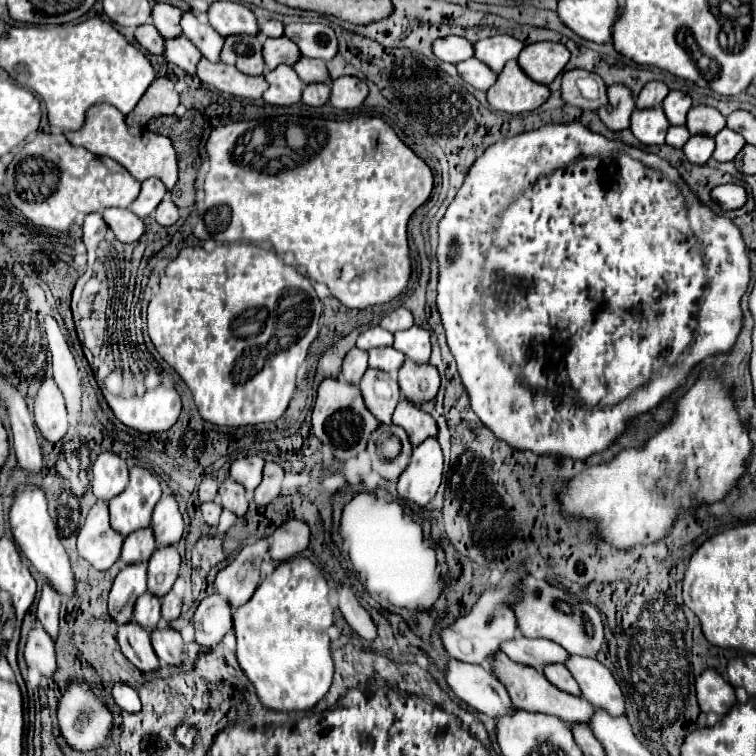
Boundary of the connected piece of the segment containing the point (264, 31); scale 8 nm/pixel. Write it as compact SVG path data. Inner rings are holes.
M268 20L268 22L262 22L262 24L258 24L258 28L260 28L260 36L282 36L282 32L284 32L284 24L282 22L278 22L278 20Z

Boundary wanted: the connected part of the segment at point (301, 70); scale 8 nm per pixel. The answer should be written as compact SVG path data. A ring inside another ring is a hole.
M300 56L298 62L296 62L292 68L296 70L296 74L300 76L300 80L302 80L304 84L310 84L310 82L324 82L326 76L328 76L326 62L320 60L320 58Z

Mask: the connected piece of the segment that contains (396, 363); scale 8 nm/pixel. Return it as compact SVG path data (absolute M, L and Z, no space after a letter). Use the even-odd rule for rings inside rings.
M382 346L372 348L372 350L368 350L368 354L370 354L370 368L384 370L384 372L390 372L390 374L398 372L400 366L406 360L404 354L398 352L396 348L392 348L392 346L388 346L388 348L382 348Z

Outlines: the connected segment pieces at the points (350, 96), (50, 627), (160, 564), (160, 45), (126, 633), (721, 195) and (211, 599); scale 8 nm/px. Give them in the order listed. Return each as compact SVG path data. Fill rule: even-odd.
M340 76L332 80L330 104L334 108L358 108L368 94L368 86L356 76Z
M44 584L38 610L36 610L36 618L38 618L38 624L48 632L52 640L58 638L58 624L60 624L58 612L60 612L60 594L52 592L52 588Z
M176 546L156 548L148 562L148 590L156 596L168 594L178 576L178 566L180 566L180 554Z
M150 24L138 26L138 28L134 30L134 38L136 38L136 42L138 42L142 48L146 48L150 54L162 54L162 50L164 50L164 38L162 38L162 36L156 32L156 28L150 26Z
M134 620L118 628L118 642L120 642L122 654L142 672L156 670L160 666L158 656L152 650L148 630L144 630L144 626L136 624Z
M722 184L710 192L712 200L722 206L722 210L736 210L746 204L746 190L738 184Z
M216 594L204 598L192 616L192 626L196 644L204 648L216 646L232 628L232 618L226 600Z

